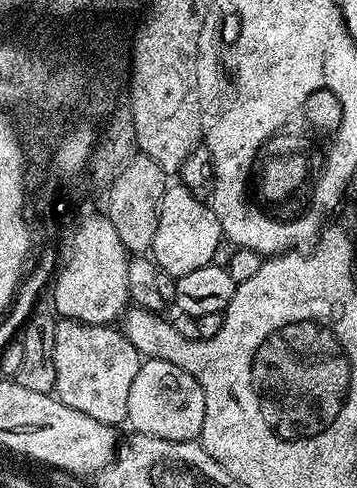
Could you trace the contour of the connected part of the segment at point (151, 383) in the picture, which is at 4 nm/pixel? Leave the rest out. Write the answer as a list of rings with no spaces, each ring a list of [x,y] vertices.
[[[143,360],[128,395],[126,421],[134,428],[135,434],[173,441],[192,441],[202,436],[205,414],[204,391],[196,378],[188,375],[188,371],[176,367],[176,363]]]

